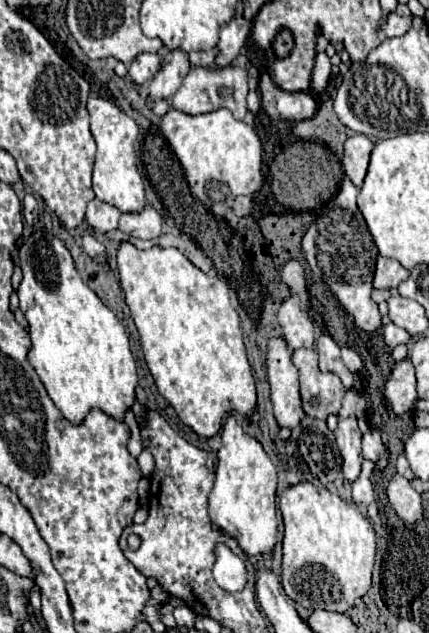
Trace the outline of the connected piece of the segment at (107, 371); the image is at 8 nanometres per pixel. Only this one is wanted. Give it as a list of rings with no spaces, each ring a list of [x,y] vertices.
[[[37,230],[21,242],[17,258],[23,270],[23,282],[17,294],[21,310],[29,322],[29,334],[33,342],[29,350],[29,362],[33,364],[43,386],[47,388],[49,398],[61,410],[61,414],[75,426],[83,424],[89,410],[95,408],[119,422],[125,422],[125,412],[131,410],[137,400],[135,388],[139,382],[125,328],[115,318],[115,314],[83,284],[69,250],[59,238],[51,236],[49,232]]]

